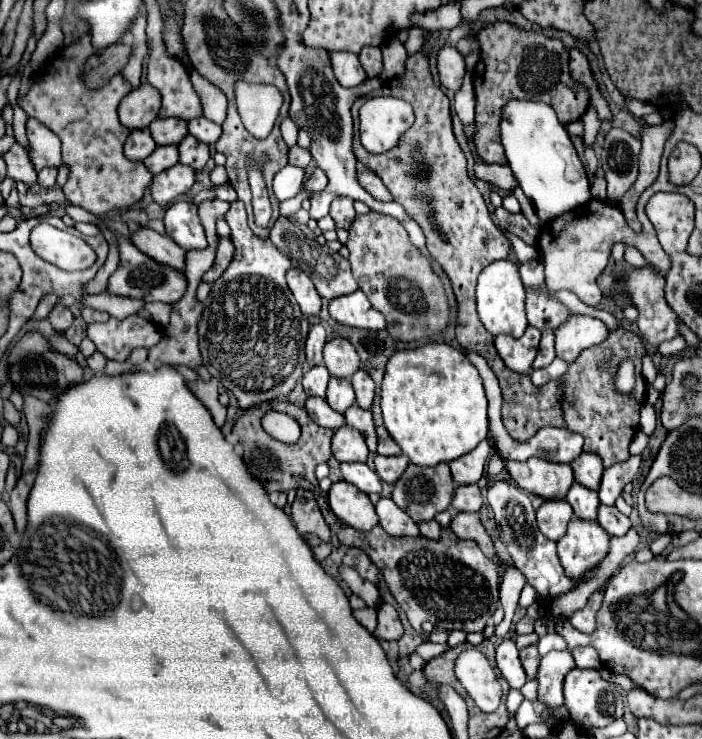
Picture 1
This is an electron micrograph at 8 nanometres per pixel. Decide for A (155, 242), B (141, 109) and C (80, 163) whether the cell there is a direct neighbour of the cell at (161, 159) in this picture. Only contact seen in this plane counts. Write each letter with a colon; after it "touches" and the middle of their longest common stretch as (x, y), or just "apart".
A: apart
B: apart
C: touches (147, 168)

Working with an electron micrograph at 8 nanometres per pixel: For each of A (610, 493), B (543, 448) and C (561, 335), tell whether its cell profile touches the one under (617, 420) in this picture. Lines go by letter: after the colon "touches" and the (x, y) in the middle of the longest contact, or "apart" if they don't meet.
A: touches (617, 462)
B: touches (576, 434)
C: touches (590, 347)

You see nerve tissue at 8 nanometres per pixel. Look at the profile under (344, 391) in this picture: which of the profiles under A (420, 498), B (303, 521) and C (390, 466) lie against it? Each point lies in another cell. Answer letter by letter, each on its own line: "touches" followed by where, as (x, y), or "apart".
A: apart
B: apart
C: apart

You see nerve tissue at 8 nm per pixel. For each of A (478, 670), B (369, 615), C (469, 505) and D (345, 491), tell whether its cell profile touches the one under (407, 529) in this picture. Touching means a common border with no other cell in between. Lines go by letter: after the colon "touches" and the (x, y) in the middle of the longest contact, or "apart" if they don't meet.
A: apart
B: apart
C: apart
D: touches (376, 514)

